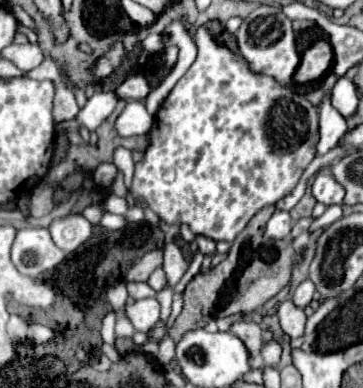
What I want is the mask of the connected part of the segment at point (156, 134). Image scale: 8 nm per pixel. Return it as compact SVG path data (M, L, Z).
M200 27L196 33L196 47L198 47L198 57L192 63L192 67L186 71L186 75L174 85L172 93L166 97L166 101L162 103L160 111L154 117L154 125L150 129L150 147L144 153L144 159L140 163L136 163L136 171L134 171L134 181L132 181L132 195L134 197L142 197L148 207L166 223L188 223L192 233L198 235L206 235L214 241L232 241L244 227L246 223L252 219L254 213L258 213L264 205L274 205L278 199L282 199L284 195L288 195L296 183L300 181L300 175L304 173L304 169L308 167L308 163L314 159L316 151L316 143L318 143L318 107L314 107L312 103L308 103L302 95L292 93L288 87L278 85L274 79L264 77L264 75L256 75L246 67L246 61L238 55L228 51L226 47L218 45L210 33L206 31L206 27Z

